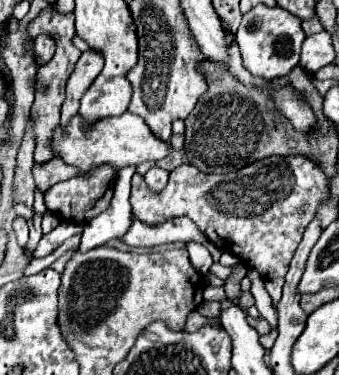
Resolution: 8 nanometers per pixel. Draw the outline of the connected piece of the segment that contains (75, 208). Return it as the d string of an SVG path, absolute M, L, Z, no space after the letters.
M99 165L97 169L89 169L87 173L71 177L67 181L59 181L51 189L45 191L47 211L53 211L63 223L87 225L91 219L95 219L101 211L105 211L109 207L109 201L113 197L113 181L115 181L115 177L117 177L115 167Z

